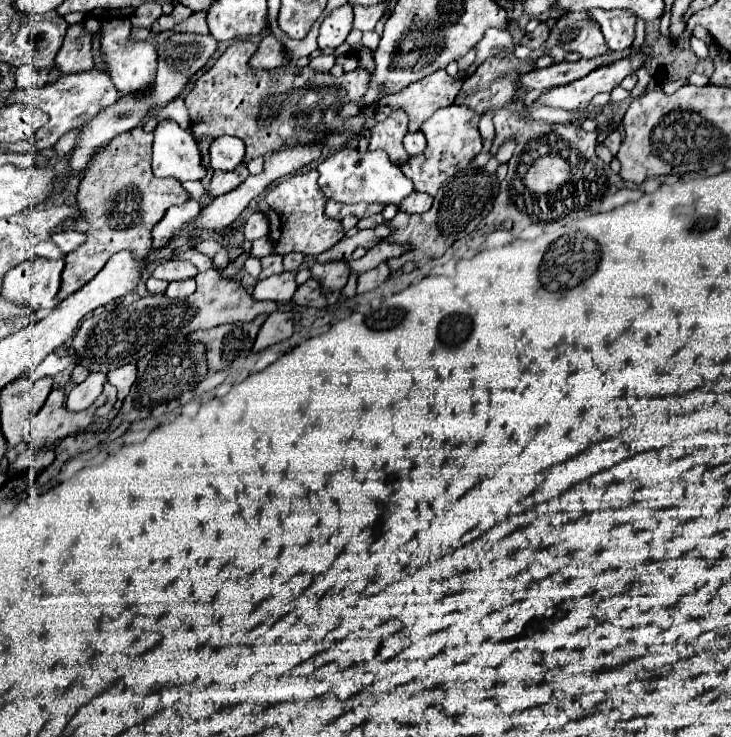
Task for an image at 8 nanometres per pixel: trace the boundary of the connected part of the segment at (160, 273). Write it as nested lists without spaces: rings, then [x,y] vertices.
[[[167,260],[167,262],[161,262],[153,276],[159,278],[159,280],[167,280],[167,282],[175,282],[175,280],[187,280],[187,278],[193,278],[197,274],[197,268],[187,262],[187,260]]]

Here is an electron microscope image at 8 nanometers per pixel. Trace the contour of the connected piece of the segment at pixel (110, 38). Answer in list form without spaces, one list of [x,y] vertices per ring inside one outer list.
[[[113,18],[113,20],[103,20],[101,24],[101,60],[107,66],[107,72],[115,84],[115,88],[121,94],[131,94],[137,90],[145,90],[153,82],[153,70],[157,70],[157,50],[155,44],[149,40],[135,40],[131,36],[131,22],[129,18]]]

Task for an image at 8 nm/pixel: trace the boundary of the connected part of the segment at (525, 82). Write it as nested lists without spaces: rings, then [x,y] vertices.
[[[631,48],[621,50],[621,52],[607,52],[601,56],[595,56],[591,60],[579,60],[579,62],[559,62],[553,64],[549,68],[537,68],[531,70],[529,74],[521,76],[521,86],[527,90],[549,90],[549,88],[557,88],[557,86],[565,86],[577,78],[587,76],[589,72],[593,72],[599,66],[611,64],[615,60],[627,58],[631,54]]]

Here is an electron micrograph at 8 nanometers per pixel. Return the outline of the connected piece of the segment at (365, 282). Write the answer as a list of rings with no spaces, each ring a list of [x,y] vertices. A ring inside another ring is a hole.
[[[381,262],[377,268],[369,270],[369,272],[363,272],[359,276],[359,284],[357,284],[357,292],[363,294],[363,292],[369,292],[373,288],[377,288],[387,276],[389,276],[389,264],[387,262]]]

